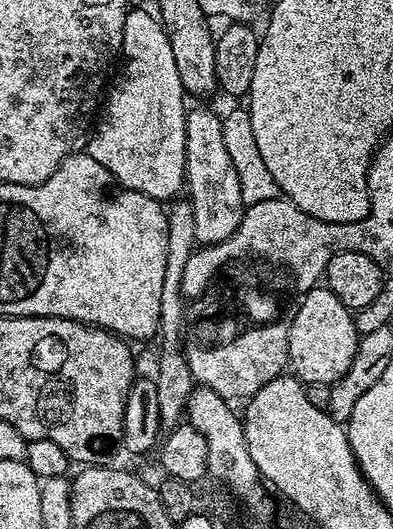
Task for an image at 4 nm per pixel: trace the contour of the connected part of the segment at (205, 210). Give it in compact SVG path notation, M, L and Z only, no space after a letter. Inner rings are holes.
M203 104L195 106L188 109L186 118L185 188L193 208L196 241L200 245L215 245L224 242L237 230L245 207L241 200L241 184L238 183L233 160L230 159L225 140L222 139L222 117L203 107Z

